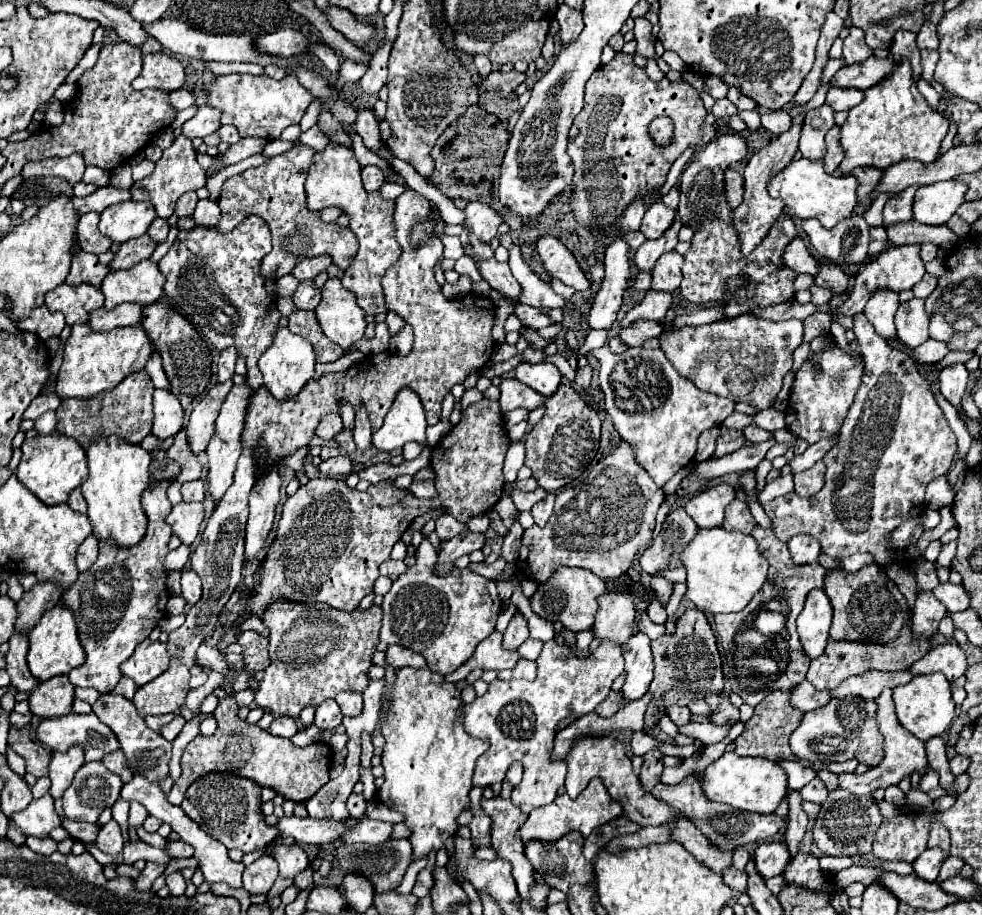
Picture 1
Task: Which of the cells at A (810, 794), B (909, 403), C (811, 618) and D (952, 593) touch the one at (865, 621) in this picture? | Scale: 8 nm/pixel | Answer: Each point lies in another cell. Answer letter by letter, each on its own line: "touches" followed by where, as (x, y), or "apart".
A: apart
B: touches (895, 585)
C: touches (831, 609)
D: apart

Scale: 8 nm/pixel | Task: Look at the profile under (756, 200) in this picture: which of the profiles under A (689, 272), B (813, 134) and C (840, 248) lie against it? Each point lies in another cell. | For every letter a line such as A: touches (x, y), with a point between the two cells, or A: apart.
A: touches (738, 234)
B: touches (800, 131)
C: apart

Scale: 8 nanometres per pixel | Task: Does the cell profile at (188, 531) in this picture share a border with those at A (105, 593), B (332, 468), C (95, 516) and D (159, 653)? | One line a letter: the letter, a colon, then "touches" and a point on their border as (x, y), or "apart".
A: touches (167, 523)
B: apart
C: apart
D: apart

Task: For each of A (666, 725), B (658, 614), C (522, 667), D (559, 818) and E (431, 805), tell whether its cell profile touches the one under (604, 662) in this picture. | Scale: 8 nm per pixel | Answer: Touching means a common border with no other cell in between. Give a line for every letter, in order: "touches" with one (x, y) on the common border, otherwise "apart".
A: apart
B: apart
C: touches (522, 678)
D: touches (542, 805)
E: touches (475, 737)

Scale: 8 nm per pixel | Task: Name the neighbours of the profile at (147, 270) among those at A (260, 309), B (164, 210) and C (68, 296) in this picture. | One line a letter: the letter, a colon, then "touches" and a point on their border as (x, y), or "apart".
A: touches (165, 279)
B: apart
C: touches (103, 296)

